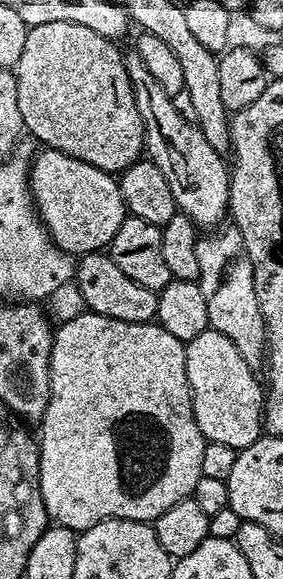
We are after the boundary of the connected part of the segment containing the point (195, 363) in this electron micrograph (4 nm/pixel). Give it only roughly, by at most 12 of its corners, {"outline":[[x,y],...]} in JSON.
{"outline":[[224,334],[185,341],[203,438],[264,432],[264,388]]}

